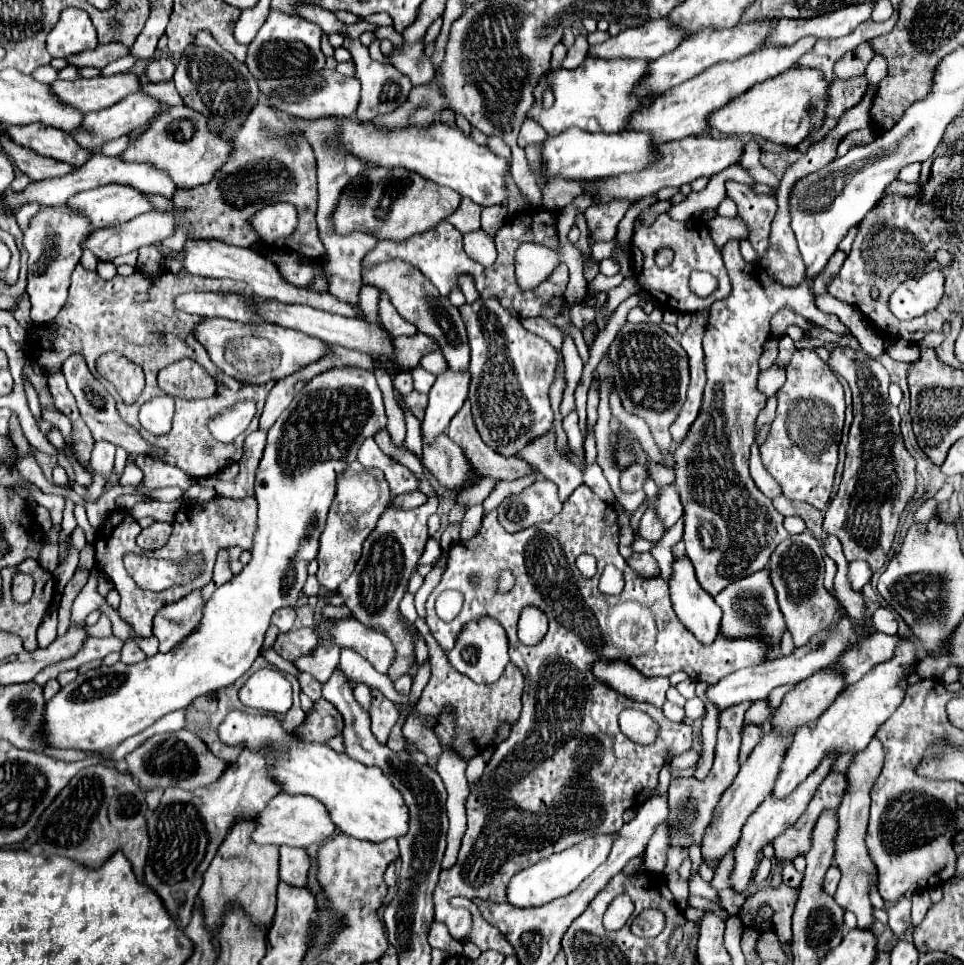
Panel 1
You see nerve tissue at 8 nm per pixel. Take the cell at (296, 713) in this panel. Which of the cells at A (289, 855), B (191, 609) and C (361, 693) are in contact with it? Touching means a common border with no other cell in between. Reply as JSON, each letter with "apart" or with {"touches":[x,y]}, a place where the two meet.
{"A":"apart","B":"apart","C":"apart"}

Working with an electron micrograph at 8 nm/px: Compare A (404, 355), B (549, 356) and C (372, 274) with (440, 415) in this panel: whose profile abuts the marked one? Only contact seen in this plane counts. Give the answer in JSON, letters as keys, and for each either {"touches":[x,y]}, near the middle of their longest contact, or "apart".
{"A":"apart","B":{"touches":[469,383]},"C":{"touches":[458,369]}}

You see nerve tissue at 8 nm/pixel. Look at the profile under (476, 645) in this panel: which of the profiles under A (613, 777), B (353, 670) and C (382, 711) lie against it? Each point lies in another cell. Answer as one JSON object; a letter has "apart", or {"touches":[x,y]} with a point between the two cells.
{"A":{"touches":[497,622]},"B":"apart","C":"apart"}

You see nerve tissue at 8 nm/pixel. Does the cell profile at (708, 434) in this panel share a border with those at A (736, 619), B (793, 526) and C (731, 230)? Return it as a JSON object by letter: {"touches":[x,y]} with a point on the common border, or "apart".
{"A":{"touches":[738,580]},"B":{"touches":[785,528]},"C":{"touches":[729,240]}}

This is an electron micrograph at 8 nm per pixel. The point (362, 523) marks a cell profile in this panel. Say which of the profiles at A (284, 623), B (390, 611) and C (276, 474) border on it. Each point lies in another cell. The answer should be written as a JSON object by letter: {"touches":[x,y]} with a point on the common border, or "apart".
{"A":"apart","B":{"touches":[361,551]},"C":{"touches":[329,509]}}

